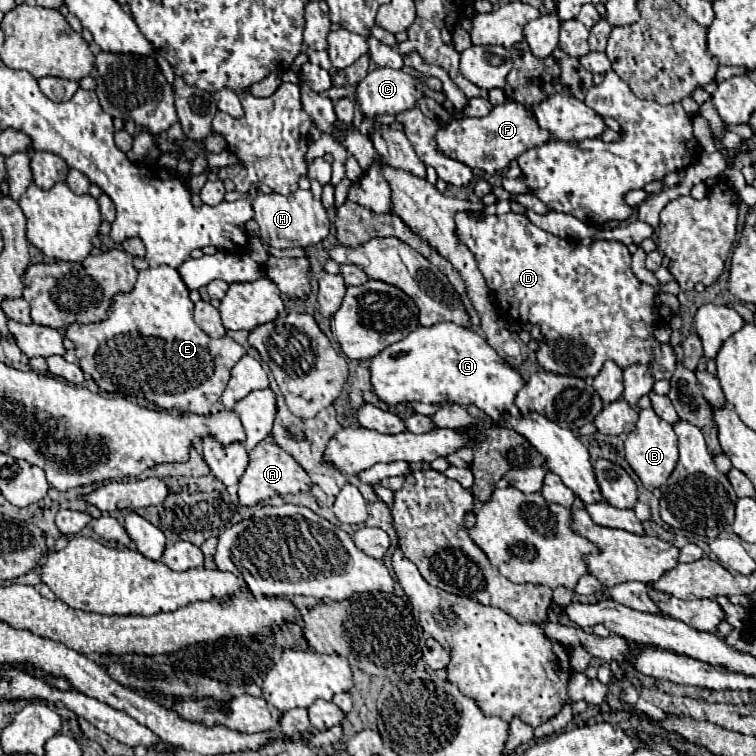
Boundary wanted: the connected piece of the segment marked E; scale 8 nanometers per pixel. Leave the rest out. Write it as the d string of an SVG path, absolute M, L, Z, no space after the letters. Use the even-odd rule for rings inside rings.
M150 267L140 271L134 291L118 295L114 307L106 321L96 325L78 325L66 329L66 337L76 343L76 355L84 373L90 373L102 391L112 391L120 395L142 397L152 401L160 409L168 411L192 411L198 415L212 413L220 405L220 397L230 381L232 367L246 355L246 349L238 345L228 335L220 339L208 337L192 319L194 303L190 301L189 289L180 279L178 271L172 267Z

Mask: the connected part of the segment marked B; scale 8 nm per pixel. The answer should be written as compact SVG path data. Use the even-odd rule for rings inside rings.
M652 409L640 411L640 419L638 419L634 431L630 431L624 441L624 449L626 449L628 465L634 469L634 473L640 477L642 485L648 491L662 487L678 463L678 437L676 437L672 425L662 421Z

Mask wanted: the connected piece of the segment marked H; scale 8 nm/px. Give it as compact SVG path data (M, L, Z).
M296 189L288 197L280 193L268 193L268 195L258 195L252 199L252 207L256 213L256 223L260 225L260 239L270 243L276 249L288 249L294 245L300 247L310 247L326 239L330 231L330 221L328 213L322 205L322 201L314 199L312 191L308 189Z

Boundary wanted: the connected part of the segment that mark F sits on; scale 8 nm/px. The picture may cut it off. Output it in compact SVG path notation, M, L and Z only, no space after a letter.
M506 101L504 105L494 107L486 117L474 117L474 119L462 117L462 119L454 119L446 125L440 125L434 139L436 139L438 151L442 151L446 157L456 159L456 161L468 165L470 169L480 169L480 171L486 171L492 175L492 173L508 167L508 163L512 159L516 159L522 151L546 143L550 139L550 133L542 131L534 123L530 111L524 105Z

